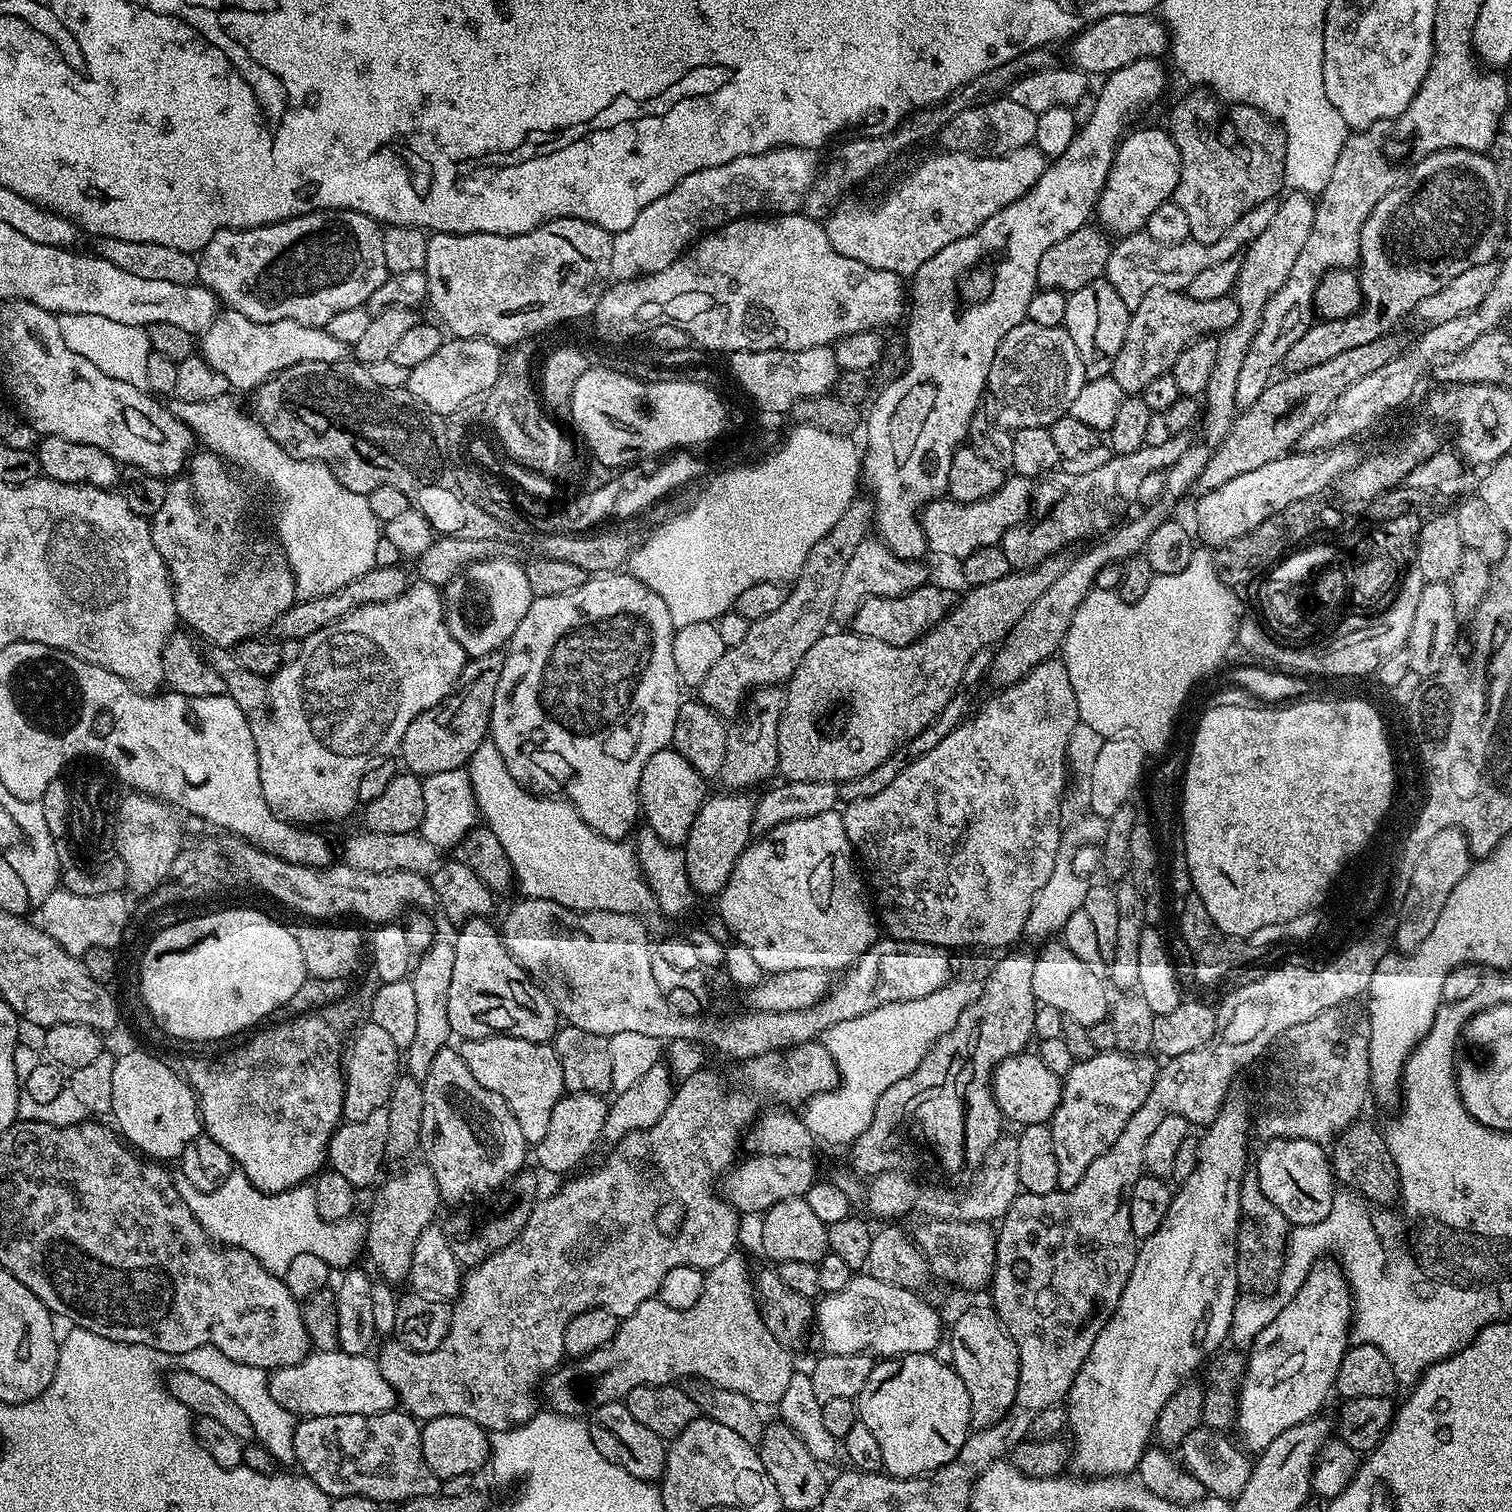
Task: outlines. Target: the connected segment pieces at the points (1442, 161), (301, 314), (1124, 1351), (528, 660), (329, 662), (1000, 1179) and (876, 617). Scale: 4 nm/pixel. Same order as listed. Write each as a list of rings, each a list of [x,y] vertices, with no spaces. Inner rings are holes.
[[[1447,148],[1441,152],[1432,152],[1411,165],[1412,177],[1405,184],[1404,181],[1397,182],[1381,198],[1360,231],[1358,275],[1360,292],[1364,295],[1363,308],[1341,320],[1313,323],[1306,334],[1302,334],[1302,338],[1298,338],[1298,342],[1286,350],[1283,367],[1289,373],[1310,370],[1310,366],[1322,366],[1322,362],[1335,358],[1345,350],[1354,350],[1354,346],[1366,346],[1366,342],[1374,342],[1379,336],[1388,336],[1391,328],[1407,312],[1415,313],[1422,298],[1438,294],[1446,282],[1458,278],[1458,274],[1470,270],[1470,266],[1493,263],[1501,255],[1500,243],[1506,235],[1504,219],[1510,214],[1510,196],[1504,191],[1497,161],[1492,161],[1490,157],[1474,150]]]
[[[341,208],[322,212],[307,212],[301,216],[291,216],[289,220],[283,220],[277,224],[267,224],[257,228],[223,228],[218,230],[218,234],[214,234],[214,238],[210,238],[210,242],[206,242],[206,246],[201,248],[198,253],[199,283],[211,290],[221,305],[228,304],[224,306],[259,324],[293,320],[306,325],[308,328],[325,327],[330,322],[330,318],[334,318],[334,314],[342,314],[346,310],[365,307],[370,294],[374,294],[374,290],[378,290],[378,286],[382,286],[382,282],[386,282],[389,275],[386,257],[382,250],[381,225],[377,220],[366,214],[358,214],[354,210],[342,210]]]
[[[1229,1095],[1219,1114],[1203,1129],[1194,1174],[1173,1191],[1170,1210],[1166,1210],[1162,1226],[1137,1247],[1134,1270],[1130,1270],[1130,1278],[1126,1278],[1126,1290],[1122,1290],[1114,1314],[1106,1326],[1102,1326],[1102,1334],[1094,1338],[1090,1354],[1076,1371],[1072,1389],[1066,1397],[1066,1411],[1067,1431],[1076,1435],[1076,1448],[1074,1444],[1070,1464],[1077,1468],[1075,1471],[1081,1477],[1135,1473],[1142,1454],[1150,1447],[1162,1406],[1166,1406],[1172,1395],[1186,1383],[1191,1377],[1188,1375],[1200,1363],[1203,1365],[1221,1347],[1219,1344],[1223,1340],[1229,1339],[1232,1315],[1242,1288],[1240,1275],[1236,1273],[1240,1181],[1250,1168],[1250,1104],[1236,1095]]]
[[[596,574],[578,586],[578,590],[570,590],[570,594],[554,594],[554,598],[533,599],[530,610],[526,610],[526,618],[518,622],[518,630],[514,630],[511,640],[504,652],[502,678],[498,678],[498,690],[494,690],[494,706],[490,714],[490,742],[502,754],[502,762],[506,770],[523,788],[535,789],[540,794],[552,794],[555,788],[564,788],[563,795],[572,801],[580,812],[581,818],[598,834],[607,839],[623,840],[627,832],[637,827],[636,819],[641,819],[640,811],[640,779],[642,770],[654,754],[671,745],[674,738],[674,722],[678,722],[678,710],[682,703],[682,683],[680,674],[675,669],[672,649],[674,625],[670,610],[666,610],[666,602],[654,590],[650,590],[641,580],[631,574]]]
[[[419,582],[420,584],[413,583],[407,588],[401,596],[394,598],[393,600],[387,600],[381,604],[367,604],[361,608],[355,608],[350,614],[346,614],[342,618],[338,618],[333,624],[327,624],[325,628],[322,628],[307,636],[300,645],[300,652],[293,660],[281,663],[280,671],[275,676],[268,680],[268,702],[267,707],[272,708],[272,716],[264,716],[260,714],[251,721],[252,737],[254,738],[254,746],[256,747],[256,753],[258,754],[258,774],[260,775],[260,785],[262,786],[262,794],[266,798],[266,802],[274,809],[281,817],[291,818],[296,822],[304,822],[300,820],[340,820],[343,816],[348,816],[352,811],[357,811],[358,808],[358,782],[362,778],[364,773],[366,762],[375,762],[381,758],[388,758],[393,755],[399,749],[402,742],[402,734],[406,734],[406,726],[410,726],[410,722],[414,722],[414,718],[418,718],[418,714],[422,714],[426,710],[430,710],[435,704],[441,704],[441,702],[451,696],[454,689],[461,683],[460,675],[464,669],[466,663],[466,657],[462,646],[458,646],[458,642],[454,638],[454,634],[450,634],[448,629],[448,623],[444,621],[444,597],[441,589],[437,585],[429,584],[427,582]]]
[[[1001,1135],[1000,1141],[982,1157],[980,1169],[965,1188],[921,1187],[916,1194],[915,1211],[928,1220],[996,1222],[1003,1218],[1022,1191],[1018,1178],[1018,1142],[1015,1135],[1008,1135]]]
[[[934,582],[924,584],[917,590],[898,596],[875,596],[859,607],[850,624],[852,630],[864,637],[887,642],[890,646],[906,646],[919,640],[929,628],[937,624],[953,608],[960,597],[959,591],[942,588]]]

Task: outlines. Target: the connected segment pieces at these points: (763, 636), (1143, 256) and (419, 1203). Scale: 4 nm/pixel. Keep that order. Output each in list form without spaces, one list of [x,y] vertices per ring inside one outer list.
[[[857,495],[846,506],[846,514],[814,542],[810,554],[800,573],[791,581],[788,597],[766,618],[758,618],[749,623],[746,638],[738,646],[726,648],[714,666],[706,674],[698,687],[698,699],[701,704],[714,710],[722,718],[736,718],[741,715],[749,695],[759,688],[783,685],[794,674],[798,662],[806,658],[806,650],[818,642],[818,638],[829,631],[834,598],[838,598],[838,589],[842,582],[842,573],[850,563],[850,557],[869,535],[875,519],[875,505],[867,495]]]
[[[1275,199],[1254,206],[1254,210],[1242,214],[1242,218],[1234,222],[1232,229],[1213,244],[1203,244],[1191,238],[1184,244],[1163,244],[1154,242],[1154,238],[1150,238],[1144,230],[1135,232],[1133,236],[1117,239],[1104,276],[1114,286],[1114,290],[1118,290],[1118,298],[1122,298],[1122,302],[1126,302],[1130,310],[1136,308],[1138,302],[1142,302],[1142,294],[1146,294],[1146,290],[1154,290],[1154,286],[1187,289],[1196,275],[1202,274],[1202,270],[1207,270],[1218,262],[1226,262],[1226,258],[1237,255],[1241,249],[1251,244],[1254,238],[1258,238],[1258,234],[1262,234],[1262,230],[1266,230],[1266,225],[1274,219],[1276,206]]]
[[[423,1162],[411,1164],[379,1185],[380,1197],[366,1215],[366,1256],[368,1252],[373,1266],[380,1271],[379,1275],[393,1286],[399,1285],[399,1280],[407,1281],[414,1242],[418,1242],[418,1234],[422,1234],[422,1230],[434,1223],[436,1211],[442,1208],[440,1191],[428,1165]]]

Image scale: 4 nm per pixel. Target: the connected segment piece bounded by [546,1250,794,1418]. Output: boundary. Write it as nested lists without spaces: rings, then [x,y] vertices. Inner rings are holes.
[[[732,1252],[722,1258],[718,1266],[704,1272],[702,1298],[698,1298],[698,1302],[694,1302],[690,1310],[670,1310],[670,1306],[666,1306],[658,1298],[642,1302],[642,1306],[638,1306],[634,1314],[619,1321],[616,1336],[606,1348],[594,1350],[589,1356],[575,1362],[561,1363],[546,1380],[547,1407],[562,1416],[580,1418],[603,1404],[623,1401],[630,1390],[634,1390],[634,1386],[676,1384],[689,1378],[708,1380],[714,1386],[722,1386],[726,1390],[738,1390],[738,1394],[746,1394],[746,1398],[750,1398],[755,1404],[779,1405],[782,1393],[792,1377],[794,1365],[788,1357],[789,1349],[778,1338],[774,1338],[774,1334],[766,1330],[766,1322],[762,1322],[762,1314],[756,1305],[754,1280],[750,1272],[748,1276],[748,1260],[742,1252]]]

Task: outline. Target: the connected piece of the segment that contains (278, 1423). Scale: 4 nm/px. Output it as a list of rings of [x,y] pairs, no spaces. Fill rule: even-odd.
[[[213,1344],[202,1346],[198,1350],[190,1350],[185,1356],[179,1357],[179,1367],[186,1372],[198,1374],[198,1378],[206,1378],[218,1386],[218,1390],[229,1395],[234,1399],[234,1403],[244,1411],[246,1418],[250,1418],[252,1435],[255,1443],[262,1445],[276,1459],[277,1465],[290,1466],[296,1464],[294,1454],[294,1430],[298,1423],[297,1417],[284,1406],[280,1406],[271,1397],[268,1389],[268,1379],[265,1369],[246,1366],[226,1358],[222,1350],[218,1350]]]

